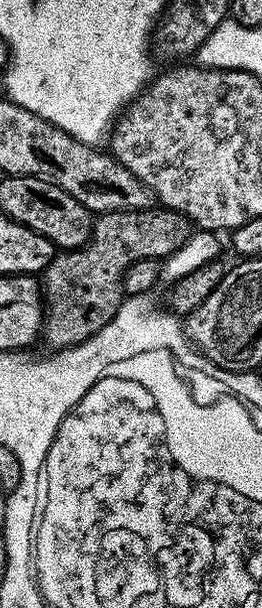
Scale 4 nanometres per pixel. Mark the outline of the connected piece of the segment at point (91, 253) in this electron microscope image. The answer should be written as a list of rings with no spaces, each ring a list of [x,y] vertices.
[[[168,209],[116,211],[92,220],[89,240],[82,247],[54,254],[43,272],[43,343],[49,349],[74,347],[87,341],[121,307],[121,282],[135,261],[164,261],[188,241],[191,224],[186,215]]]

